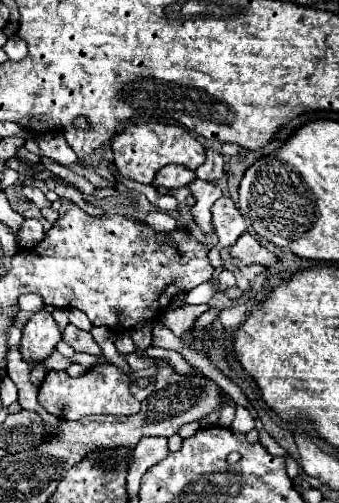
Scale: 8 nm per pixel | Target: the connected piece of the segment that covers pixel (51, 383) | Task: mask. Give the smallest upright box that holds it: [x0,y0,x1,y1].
[39,364,141,420]

